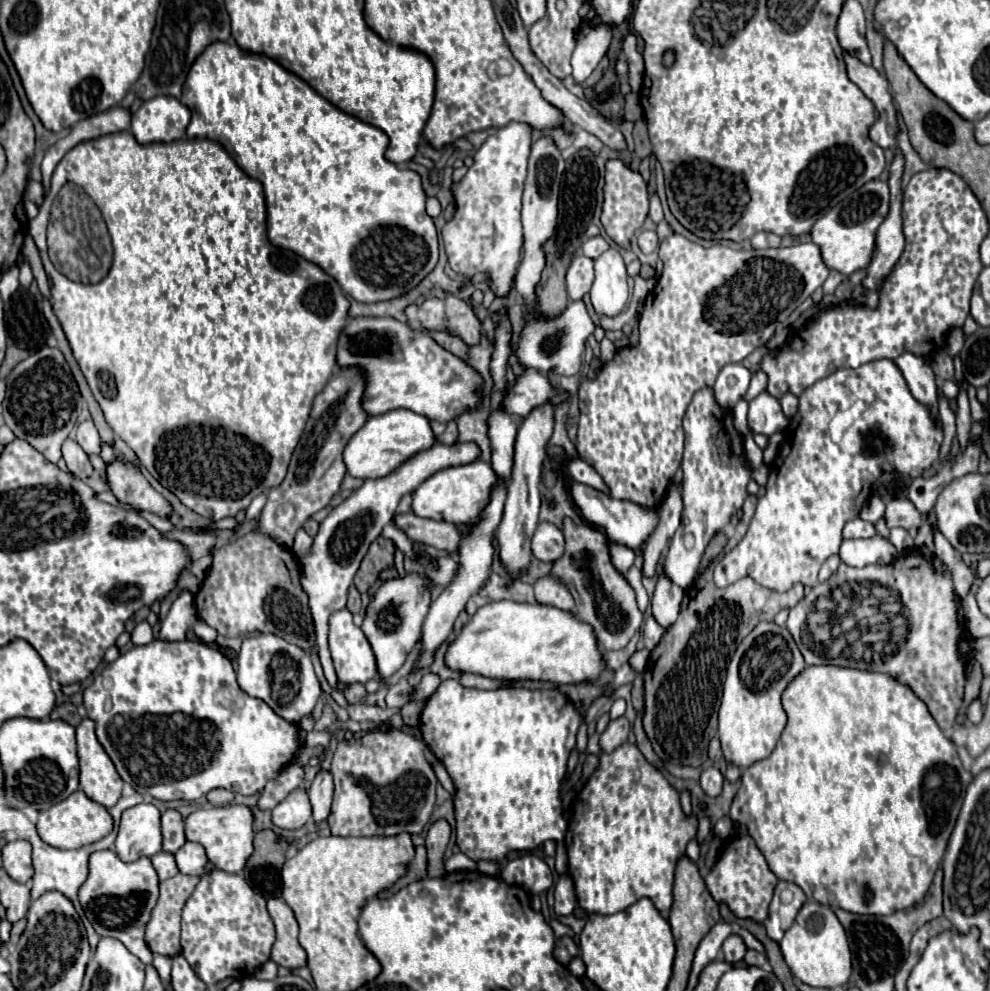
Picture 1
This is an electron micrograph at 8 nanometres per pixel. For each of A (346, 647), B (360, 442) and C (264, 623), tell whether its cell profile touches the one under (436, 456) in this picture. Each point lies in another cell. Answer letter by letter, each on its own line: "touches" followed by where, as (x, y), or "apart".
A: touches (328, 643)
B: touches (401, 465)
C: touches (308, 604)

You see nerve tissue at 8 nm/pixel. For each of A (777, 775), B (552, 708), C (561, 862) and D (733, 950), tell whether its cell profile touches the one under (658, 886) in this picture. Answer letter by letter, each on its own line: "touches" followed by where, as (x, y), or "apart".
A: apart
B: touches (566, 830)
C: touches (566, 856)
D: apart

